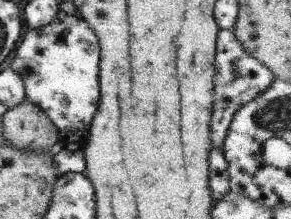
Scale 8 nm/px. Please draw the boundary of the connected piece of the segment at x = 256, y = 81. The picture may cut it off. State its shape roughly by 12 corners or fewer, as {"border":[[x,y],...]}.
{"border":[[232,31],[215,38],[211,148],[275,79]]}

